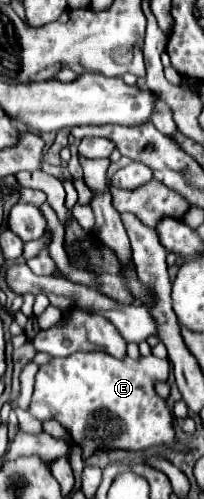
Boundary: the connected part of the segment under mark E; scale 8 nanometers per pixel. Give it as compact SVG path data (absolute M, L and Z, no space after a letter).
M77 352L67 358L51 358L35 376L35 392L27 412L39 422L55 418L81 448L83 460L97 450L173 448L177 444L173 412L155 394L155 382L165 382L167 374L169 360L155 356L117 360L105 352Z

